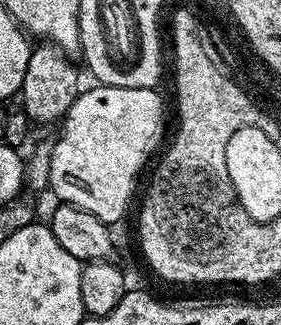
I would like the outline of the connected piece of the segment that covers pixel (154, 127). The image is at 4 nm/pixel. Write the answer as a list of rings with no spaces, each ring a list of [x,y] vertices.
[[[93,87],[87,92],[86,89],[79,91],[76,102],[72,102],[65,114],[58,141],[53,141],[49,191],[55,192],[61,203],[70,204],[100,218],[105,224],[114,226],[125,214],[126,207],[134,196],[134,183],[137,182],[146,159],[162,140],[162,100],[152,88]]]

